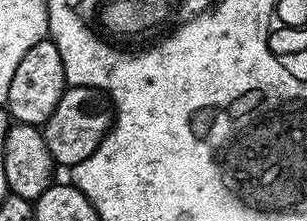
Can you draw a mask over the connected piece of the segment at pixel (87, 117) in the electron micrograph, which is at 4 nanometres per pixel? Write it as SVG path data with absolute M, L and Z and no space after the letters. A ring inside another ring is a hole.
M67 86L41 132L55 164L62 166L63 163L66 169L72 169L102 144L102 139L110 132L111 126L112 107L103 92L96 91L93 87Z

